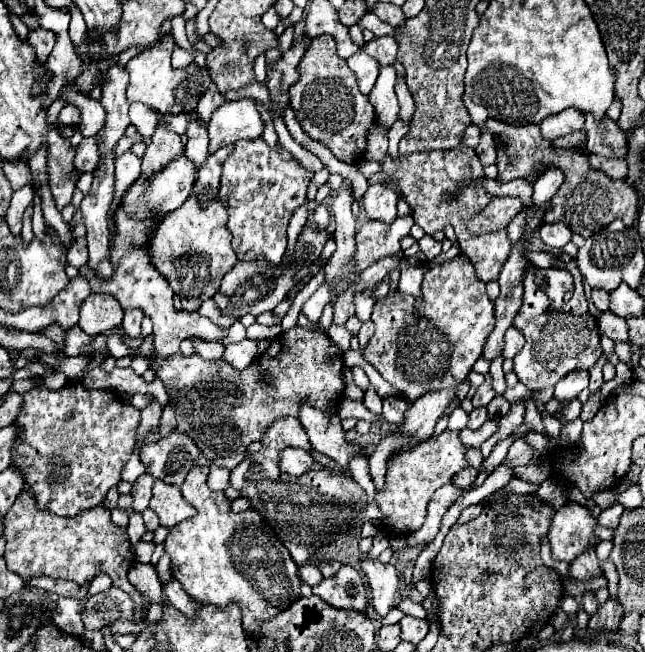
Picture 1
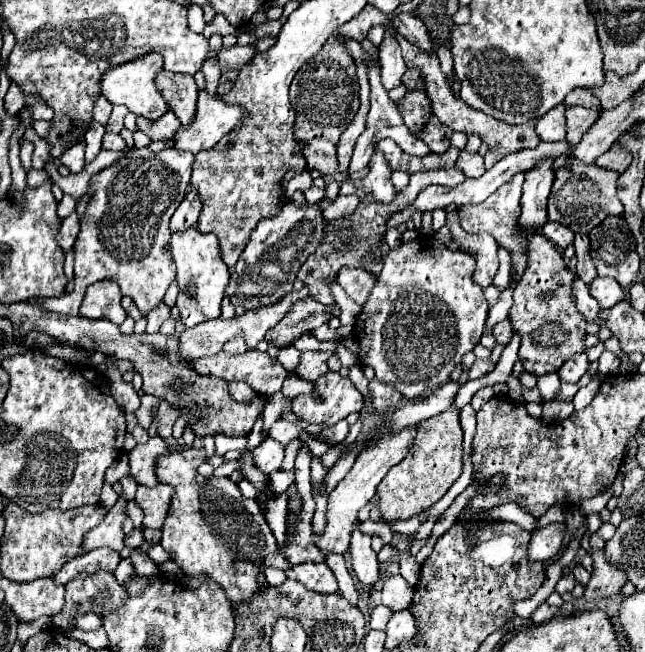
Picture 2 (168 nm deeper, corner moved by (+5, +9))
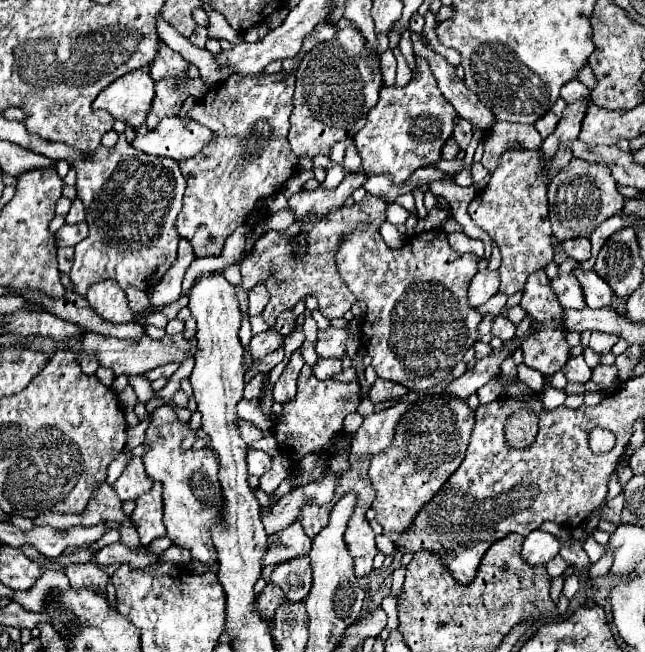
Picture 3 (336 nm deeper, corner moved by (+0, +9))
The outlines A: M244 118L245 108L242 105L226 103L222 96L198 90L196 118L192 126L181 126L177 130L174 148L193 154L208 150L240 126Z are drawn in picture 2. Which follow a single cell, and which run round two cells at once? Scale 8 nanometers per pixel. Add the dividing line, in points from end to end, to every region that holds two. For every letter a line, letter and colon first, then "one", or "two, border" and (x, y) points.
A: one

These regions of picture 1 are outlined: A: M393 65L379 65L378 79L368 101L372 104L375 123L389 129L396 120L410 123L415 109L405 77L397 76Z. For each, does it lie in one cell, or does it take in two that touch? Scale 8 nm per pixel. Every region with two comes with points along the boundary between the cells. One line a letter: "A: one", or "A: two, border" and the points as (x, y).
A: two, border (397, 76), (394, 84), (394, 93), (398, 103), (399, 118)

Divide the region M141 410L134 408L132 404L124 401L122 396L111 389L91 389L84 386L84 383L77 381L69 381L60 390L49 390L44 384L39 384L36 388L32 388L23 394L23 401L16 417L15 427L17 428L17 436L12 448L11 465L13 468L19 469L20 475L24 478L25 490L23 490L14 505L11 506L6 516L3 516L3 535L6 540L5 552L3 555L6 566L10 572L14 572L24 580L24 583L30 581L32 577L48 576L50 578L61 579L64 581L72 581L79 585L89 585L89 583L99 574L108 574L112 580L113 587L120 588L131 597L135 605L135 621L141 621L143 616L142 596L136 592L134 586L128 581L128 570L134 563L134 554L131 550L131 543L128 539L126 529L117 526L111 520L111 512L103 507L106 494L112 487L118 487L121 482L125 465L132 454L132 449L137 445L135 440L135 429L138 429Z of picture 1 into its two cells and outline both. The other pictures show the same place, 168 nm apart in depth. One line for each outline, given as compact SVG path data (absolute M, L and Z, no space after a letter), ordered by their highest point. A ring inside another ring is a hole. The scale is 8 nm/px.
M69 381L60 390L49 390L44 384L39 384L36 388L32 388L23 394L23 401L16 417L15 427L17 428L17 436L12 448L11 465L13 468L19 469L20 475L24 478L24 486L26 490L32 492L36 505L39 509L48 509L57 516L70 518L77 516L83 510L103 505L106 494L112 487L118 487L121 482L125 465L132 454L132 449L137 445L135 440L135 429L138 429L141 410L134 408L132 404L124 401L122 396L111 389L91 389L84 386L84 383L77 381Z
M23 490L14 505L11 506L6 516L3 516L3 535L6 540L5 552L3 555L6 566L10 572L14 572L24 580L30 581L32 577L48 576L50 578L72 581L79 585L89 585L89 583L99 574L108 574L112 580L113 587L120 588L131 597L135 605L135 621L141 621L143 616L142 596L136 592L134 586L128 581L128 570L134 563L134 554L131 550L131 543L128 539L126 529L117 526L111 520L111 512L103 505L83 510L77 516L70 518L57 516L48 509L39 509L34 496L29 490Z

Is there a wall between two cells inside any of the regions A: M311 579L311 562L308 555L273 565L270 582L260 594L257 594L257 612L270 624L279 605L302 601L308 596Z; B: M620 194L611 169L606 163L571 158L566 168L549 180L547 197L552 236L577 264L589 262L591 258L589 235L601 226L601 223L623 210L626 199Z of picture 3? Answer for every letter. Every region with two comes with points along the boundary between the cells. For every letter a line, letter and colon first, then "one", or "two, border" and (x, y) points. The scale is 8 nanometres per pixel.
A: two, border (270, 582), (278, 588), (287, 601)
B: two, border (588, 238), (580, 236), (563, 240), (560, 243)

